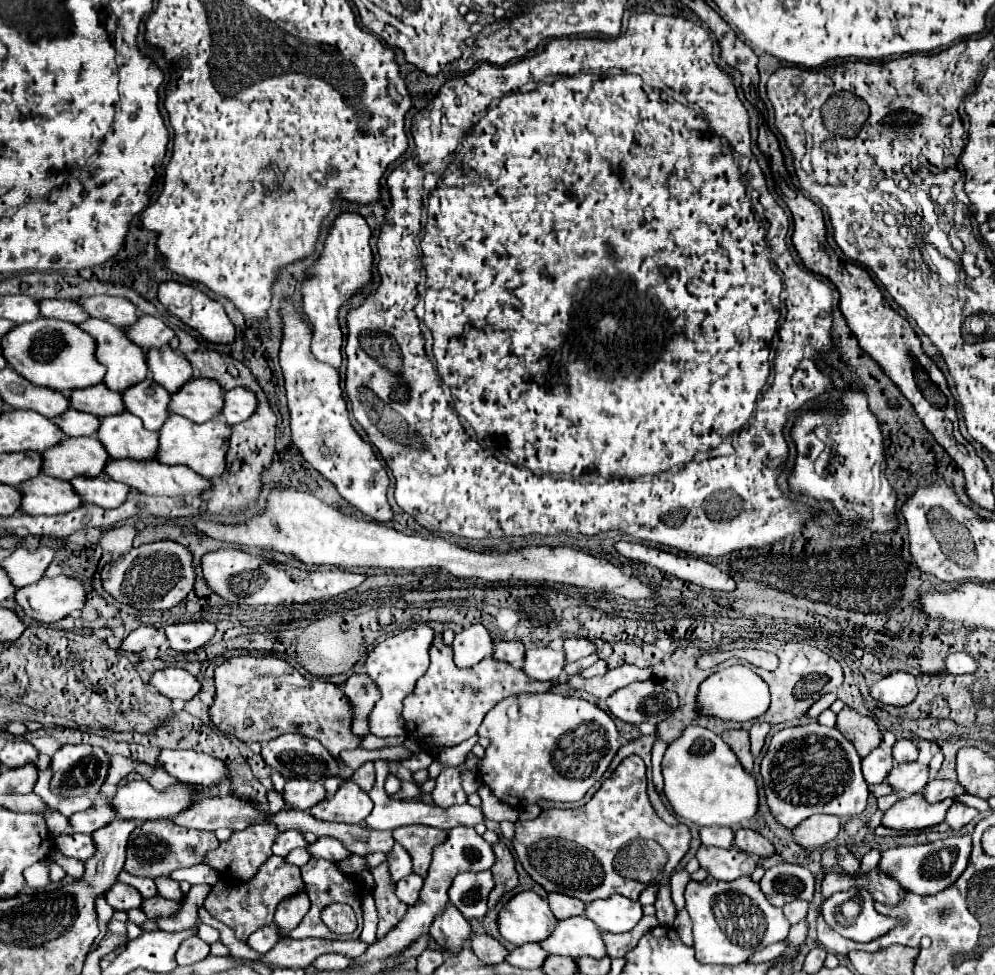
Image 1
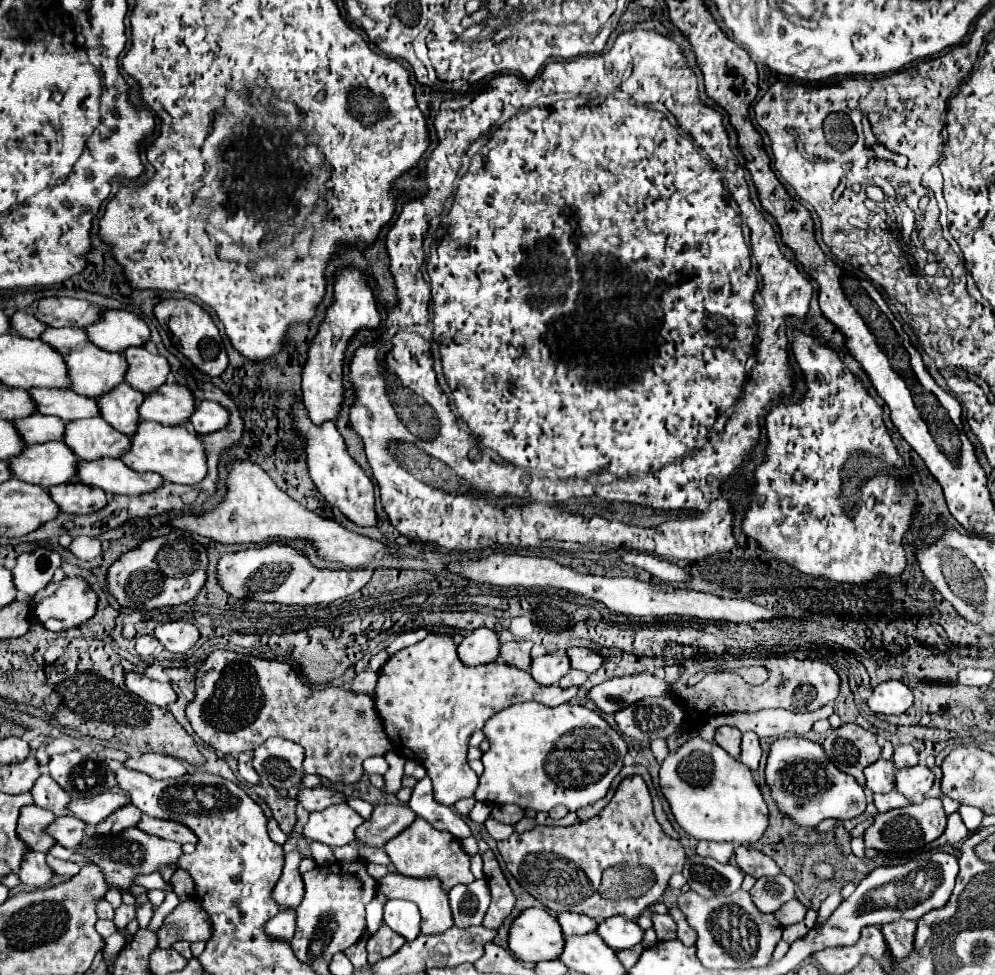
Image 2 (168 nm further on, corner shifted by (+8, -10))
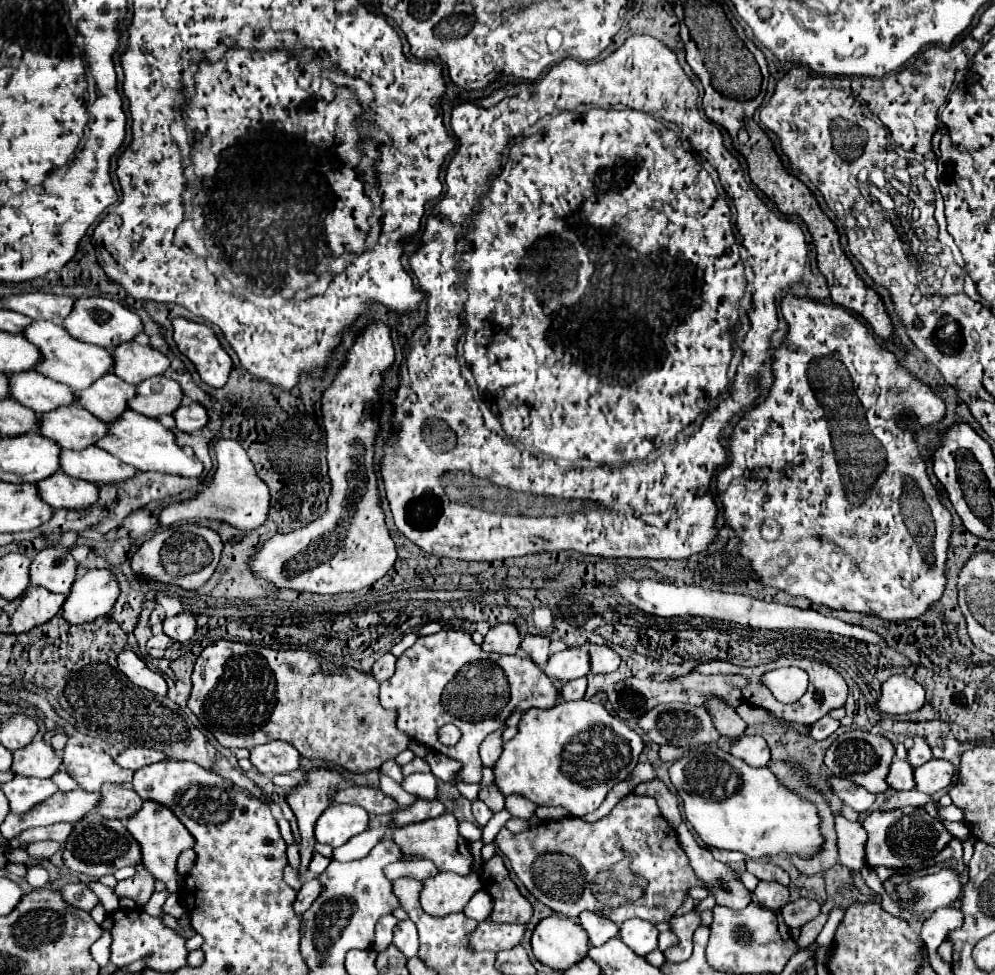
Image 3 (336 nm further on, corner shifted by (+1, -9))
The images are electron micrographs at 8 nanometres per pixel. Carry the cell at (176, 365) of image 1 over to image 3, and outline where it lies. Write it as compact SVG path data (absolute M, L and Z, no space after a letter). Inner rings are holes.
M136 341L116 345L110 353L114 353L114 373L130 385L138 385L148 377L164 375L170 367L166 355L148 345L138 345Z

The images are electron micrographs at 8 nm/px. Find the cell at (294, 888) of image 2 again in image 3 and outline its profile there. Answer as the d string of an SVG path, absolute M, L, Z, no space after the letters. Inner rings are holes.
M312 767L306 773L306 779L296 785L290 793L286 793L286 801L290 809L294 811L300 827L300 877L308 869L308 863L314 853L314 825L320 817L320 813L332 803L330 795L340 787L344 781L342 773L336 769L324 769L324 767Z

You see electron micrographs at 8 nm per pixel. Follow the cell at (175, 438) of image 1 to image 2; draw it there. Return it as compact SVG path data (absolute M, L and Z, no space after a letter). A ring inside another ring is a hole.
M141 420L135 436L131 436L131 450L121 458L129 468L137 472L157 472L167 482L177 484L199 484L207 474L207 454L203 438L195 432L189 432L183 426L163 426L159 422Z

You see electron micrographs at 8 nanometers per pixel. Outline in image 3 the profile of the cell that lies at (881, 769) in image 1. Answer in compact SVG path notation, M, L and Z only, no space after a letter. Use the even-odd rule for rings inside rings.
M894 757L890 773L888 773L888 783L894 791L914 789L914 769L910 767L910 763Z

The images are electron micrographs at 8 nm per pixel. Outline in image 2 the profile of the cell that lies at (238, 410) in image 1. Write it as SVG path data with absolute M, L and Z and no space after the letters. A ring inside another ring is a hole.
M203 400L195 414L191 416L191 424L195 426L195 432L205 436L205 434L213 434L215 430L221 430L223 426L227 426L227 408L221 406L219 402L209 402L209 400Z

